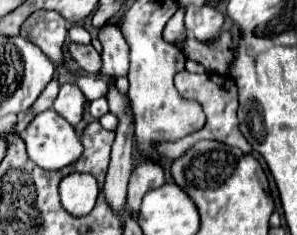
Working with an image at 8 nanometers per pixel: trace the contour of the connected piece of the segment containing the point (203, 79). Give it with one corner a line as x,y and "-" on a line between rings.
184,70
184,72
176,74
174,82
176,82
178,92
184,98
192,98
192,100
198,100
202,104
202,108
206,112
206,126
202,130
184,136
182,140
156,144
156,152
160,156
176,158
176,156
184,154
196,140
204,140
204,138
226,142
228,146
236,146
236,148
240,148
246,154
252,150
252,146
246,142
246,138
242,136
242,132
238,128
238,118
236,118
236,112
238,112
238,86
236,86
236,82
230,76
222,76
222,74
216,74
216,72
210,72
210,74
206,74
206,72
204,74
192,74
192,72

